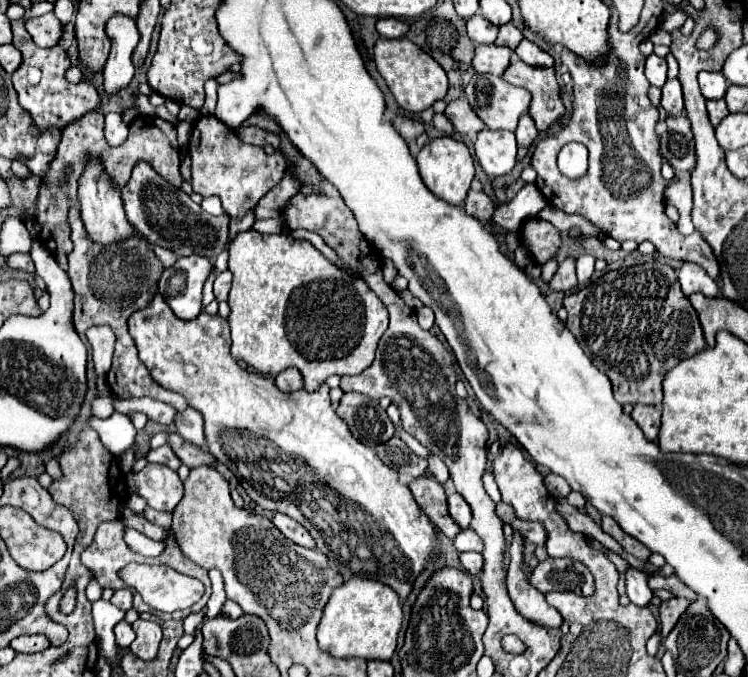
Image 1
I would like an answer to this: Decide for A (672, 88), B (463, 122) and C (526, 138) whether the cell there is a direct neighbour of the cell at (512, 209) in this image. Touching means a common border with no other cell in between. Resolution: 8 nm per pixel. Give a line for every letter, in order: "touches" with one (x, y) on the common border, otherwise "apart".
A: apart
B: apart
C: apart

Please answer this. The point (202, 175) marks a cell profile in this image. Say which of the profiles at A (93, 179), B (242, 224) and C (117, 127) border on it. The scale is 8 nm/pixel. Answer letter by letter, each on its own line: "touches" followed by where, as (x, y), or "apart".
A: apart
B: touches (244, 212)
C: apart

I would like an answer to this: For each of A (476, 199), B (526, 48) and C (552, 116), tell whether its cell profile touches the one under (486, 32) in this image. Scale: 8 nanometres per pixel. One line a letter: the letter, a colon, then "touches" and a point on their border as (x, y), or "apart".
A: apart
B: apart
C: apart

